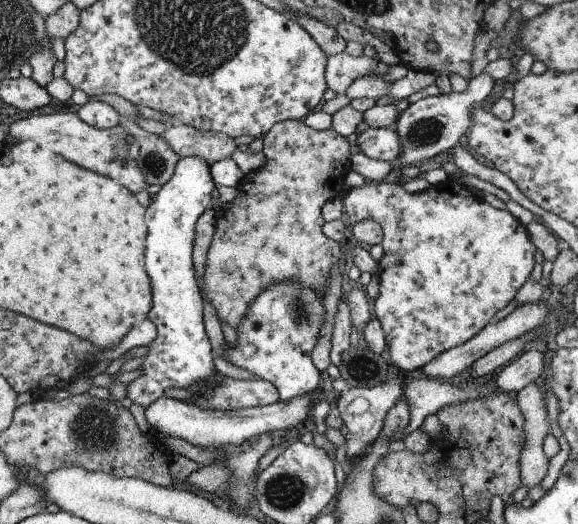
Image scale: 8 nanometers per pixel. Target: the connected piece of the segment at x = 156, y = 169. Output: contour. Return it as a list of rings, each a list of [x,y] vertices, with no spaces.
[[[119,115],[119,126],[135,137],[138,145],[138,167],[149,185],[167,183],[179,161],[179,155],[165,143],[163,138],[140,128],[134,121]]]

